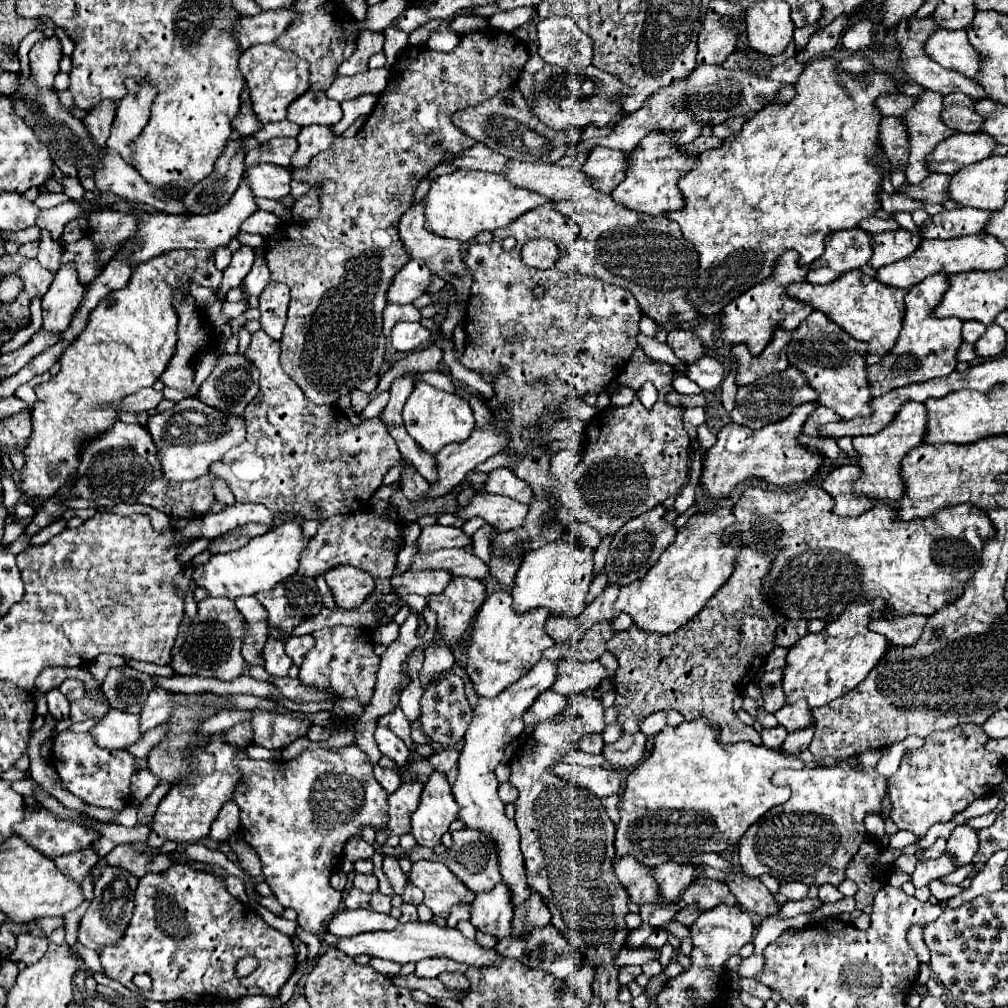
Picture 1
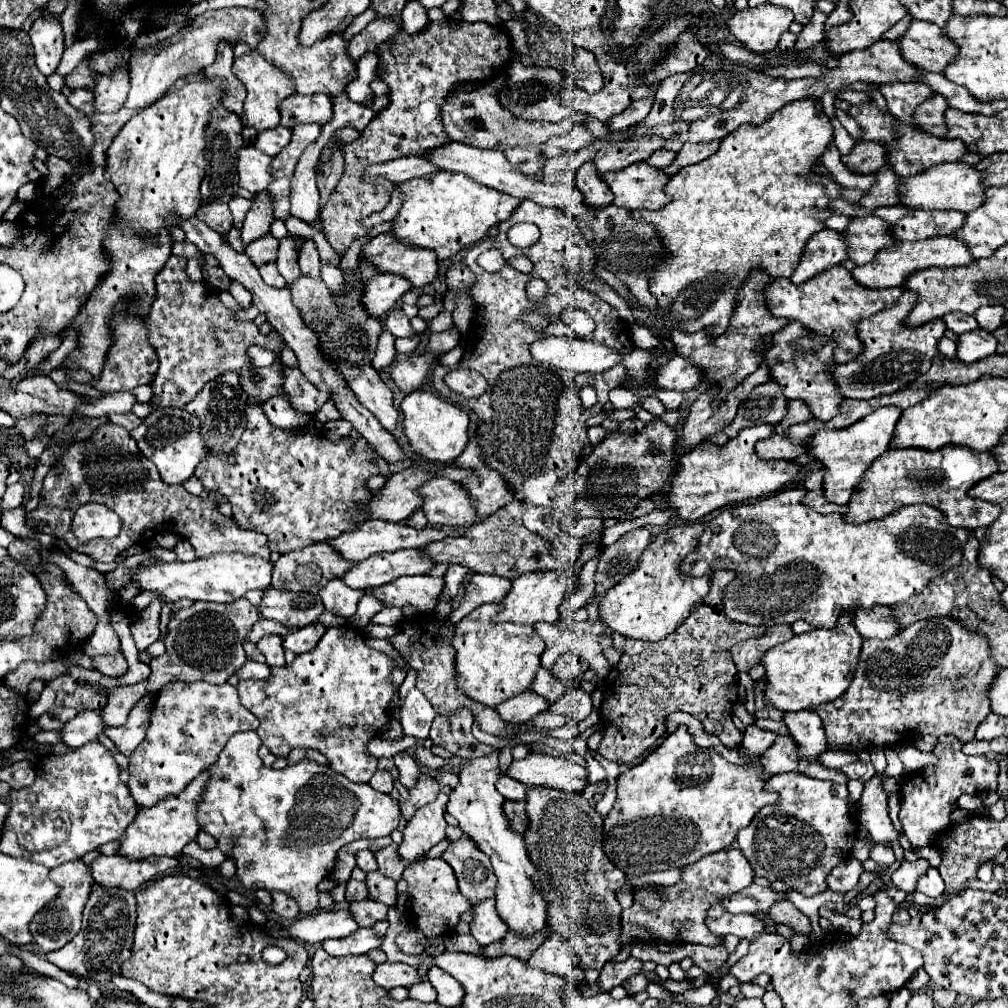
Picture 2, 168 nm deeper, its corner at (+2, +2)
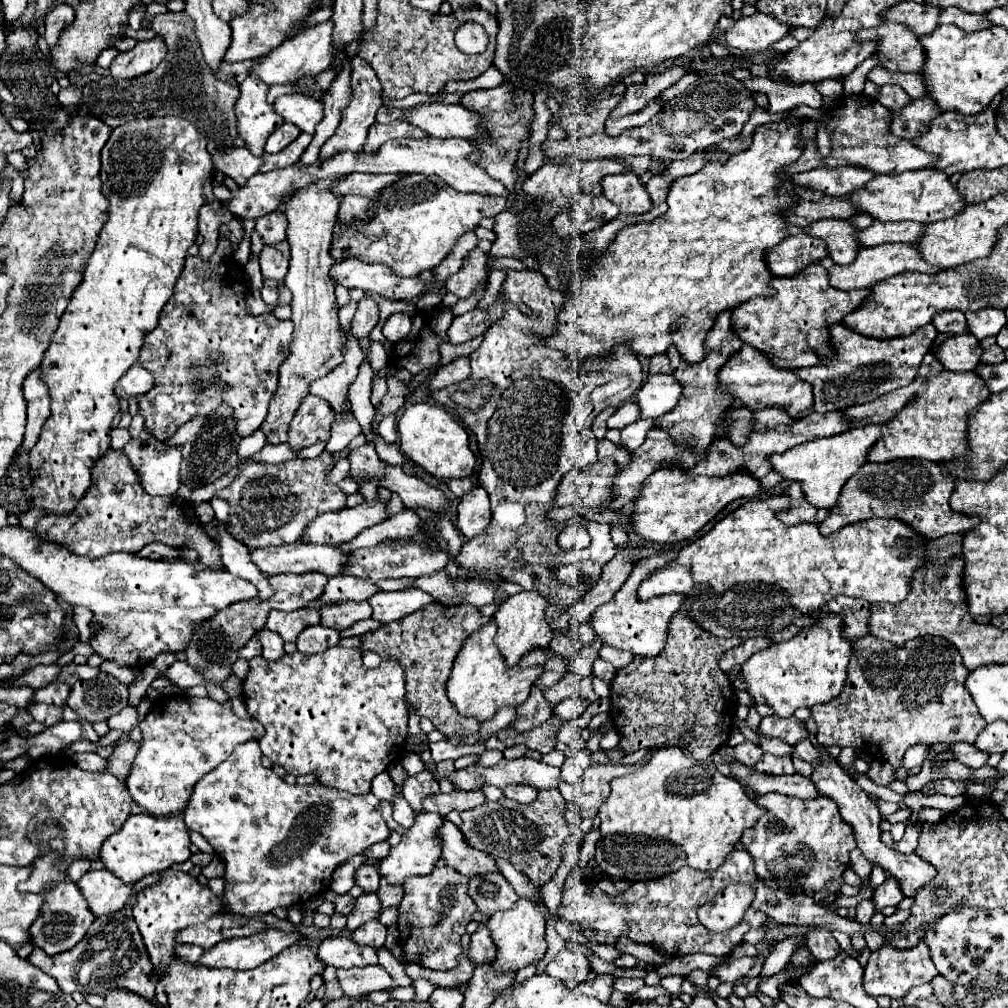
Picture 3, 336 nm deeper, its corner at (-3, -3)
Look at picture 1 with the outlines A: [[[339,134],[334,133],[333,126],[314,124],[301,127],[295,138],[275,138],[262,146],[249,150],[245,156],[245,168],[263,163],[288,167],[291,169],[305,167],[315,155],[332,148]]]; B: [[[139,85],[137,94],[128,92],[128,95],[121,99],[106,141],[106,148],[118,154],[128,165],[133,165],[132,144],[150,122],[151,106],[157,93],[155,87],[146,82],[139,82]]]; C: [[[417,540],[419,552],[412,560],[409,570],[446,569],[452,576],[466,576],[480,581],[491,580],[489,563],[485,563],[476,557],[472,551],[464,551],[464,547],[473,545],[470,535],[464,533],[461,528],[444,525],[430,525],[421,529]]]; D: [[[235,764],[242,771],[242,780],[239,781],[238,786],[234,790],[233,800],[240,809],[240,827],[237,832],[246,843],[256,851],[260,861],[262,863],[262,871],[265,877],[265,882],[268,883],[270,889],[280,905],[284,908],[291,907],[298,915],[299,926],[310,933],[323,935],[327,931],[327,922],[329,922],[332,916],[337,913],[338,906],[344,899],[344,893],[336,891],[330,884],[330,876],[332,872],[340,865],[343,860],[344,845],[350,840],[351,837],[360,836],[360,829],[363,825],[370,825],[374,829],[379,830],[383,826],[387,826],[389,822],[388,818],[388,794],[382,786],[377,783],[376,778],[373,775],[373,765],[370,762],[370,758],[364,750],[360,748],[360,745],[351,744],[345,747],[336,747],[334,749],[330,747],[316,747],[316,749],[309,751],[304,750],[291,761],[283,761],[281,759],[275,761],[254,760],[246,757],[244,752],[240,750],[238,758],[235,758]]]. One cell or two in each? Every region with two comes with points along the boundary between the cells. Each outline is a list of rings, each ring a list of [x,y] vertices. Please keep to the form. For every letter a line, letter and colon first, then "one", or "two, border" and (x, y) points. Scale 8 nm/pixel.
A: two, border (295, 138), (297, 148), (291, 157), (291, 167)
B: one
C: two, border (463, 548), (453, 547), (442, 548), (434, 552), (419, 552)
D: one

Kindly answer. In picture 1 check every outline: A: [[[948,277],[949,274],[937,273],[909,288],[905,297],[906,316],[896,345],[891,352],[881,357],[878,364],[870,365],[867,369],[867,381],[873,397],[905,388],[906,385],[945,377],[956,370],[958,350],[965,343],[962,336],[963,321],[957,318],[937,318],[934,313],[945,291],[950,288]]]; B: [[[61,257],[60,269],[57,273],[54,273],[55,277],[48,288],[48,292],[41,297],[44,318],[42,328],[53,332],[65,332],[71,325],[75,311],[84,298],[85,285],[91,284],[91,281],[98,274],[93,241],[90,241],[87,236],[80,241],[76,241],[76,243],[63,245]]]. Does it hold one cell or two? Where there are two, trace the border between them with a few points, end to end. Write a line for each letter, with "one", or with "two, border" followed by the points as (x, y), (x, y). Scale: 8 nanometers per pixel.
A: one
B: two, border (61, 264), (72, 261), (77, 277), (84, 285)

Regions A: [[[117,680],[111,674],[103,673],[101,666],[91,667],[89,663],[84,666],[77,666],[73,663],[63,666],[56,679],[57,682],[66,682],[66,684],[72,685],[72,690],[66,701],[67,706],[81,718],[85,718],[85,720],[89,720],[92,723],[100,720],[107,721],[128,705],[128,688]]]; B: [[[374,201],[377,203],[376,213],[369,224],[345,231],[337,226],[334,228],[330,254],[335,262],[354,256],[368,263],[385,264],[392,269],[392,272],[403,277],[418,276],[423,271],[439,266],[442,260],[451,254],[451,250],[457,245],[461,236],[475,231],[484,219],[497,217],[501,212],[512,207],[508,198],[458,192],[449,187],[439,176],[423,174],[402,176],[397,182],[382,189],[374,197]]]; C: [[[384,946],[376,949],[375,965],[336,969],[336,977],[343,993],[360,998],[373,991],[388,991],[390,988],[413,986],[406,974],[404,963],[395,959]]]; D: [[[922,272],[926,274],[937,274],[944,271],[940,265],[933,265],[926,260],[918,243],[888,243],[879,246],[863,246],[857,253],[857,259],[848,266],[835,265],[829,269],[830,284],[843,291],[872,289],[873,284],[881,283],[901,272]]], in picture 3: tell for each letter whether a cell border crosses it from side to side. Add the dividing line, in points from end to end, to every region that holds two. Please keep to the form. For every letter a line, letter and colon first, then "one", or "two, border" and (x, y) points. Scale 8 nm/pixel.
A: two, border (102, 673), (95, 679), (78, 679), (72, 685)
B: one
C: two, border (377, 961), (389, 974), (398, 986)
D: one

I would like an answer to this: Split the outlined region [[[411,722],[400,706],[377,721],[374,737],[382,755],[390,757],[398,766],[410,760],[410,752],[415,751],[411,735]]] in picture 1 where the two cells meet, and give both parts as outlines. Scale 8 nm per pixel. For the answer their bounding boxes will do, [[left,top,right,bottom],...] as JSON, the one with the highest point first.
[[377,706,415,751],[374,724,410,766]]

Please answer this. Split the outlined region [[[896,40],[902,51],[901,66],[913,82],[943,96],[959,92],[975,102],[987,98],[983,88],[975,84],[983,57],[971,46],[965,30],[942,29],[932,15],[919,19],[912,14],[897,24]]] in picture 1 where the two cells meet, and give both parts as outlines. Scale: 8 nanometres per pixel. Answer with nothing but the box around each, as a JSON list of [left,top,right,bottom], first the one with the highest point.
[[896,14,987,101],[925,28,983,80]]

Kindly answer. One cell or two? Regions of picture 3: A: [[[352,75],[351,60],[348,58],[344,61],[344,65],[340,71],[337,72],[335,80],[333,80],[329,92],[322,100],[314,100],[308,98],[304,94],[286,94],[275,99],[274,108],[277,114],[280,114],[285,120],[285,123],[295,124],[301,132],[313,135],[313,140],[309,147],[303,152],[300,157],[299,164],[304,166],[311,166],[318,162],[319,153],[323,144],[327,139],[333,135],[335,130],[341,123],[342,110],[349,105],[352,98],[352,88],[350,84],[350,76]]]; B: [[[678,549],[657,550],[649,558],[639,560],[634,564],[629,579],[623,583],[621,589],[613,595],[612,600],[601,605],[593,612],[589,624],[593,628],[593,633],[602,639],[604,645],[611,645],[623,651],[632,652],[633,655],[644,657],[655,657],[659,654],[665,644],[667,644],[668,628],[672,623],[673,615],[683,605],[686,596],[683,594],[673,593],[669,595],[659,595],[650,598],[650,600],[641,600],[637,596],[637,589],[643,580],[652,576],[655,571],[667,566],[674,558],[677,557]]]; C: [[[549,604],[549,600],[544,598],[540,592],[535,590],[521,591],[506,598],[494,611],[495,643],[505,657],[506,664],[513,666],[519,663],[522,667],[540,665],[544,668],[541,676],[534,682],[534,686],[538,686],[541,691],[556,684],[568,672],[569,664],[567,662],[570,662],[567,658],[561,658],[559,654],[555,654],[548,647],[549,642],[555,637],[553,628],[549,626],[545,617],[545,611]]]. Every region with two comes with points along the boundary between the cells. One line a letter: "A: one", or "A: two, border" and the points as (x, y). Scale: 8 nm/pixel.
A: two, border (322, 100), (323, 116), (315, 127), (313, 135)
B: one
C: two, border (548, 647), (532, 647), (519, 662)

